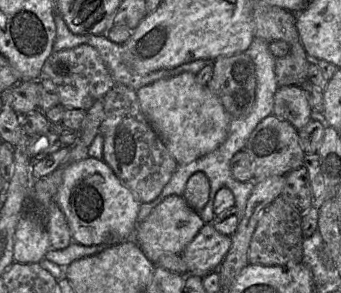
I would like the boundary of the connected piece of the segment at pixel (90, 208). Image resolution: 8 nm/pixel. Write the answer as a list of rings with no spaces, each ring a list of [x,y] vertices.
[[[88,156],[65,166],[56,203],[67,219],[73,242],[93,246],[135,241],[141,202],[103,159]]]

